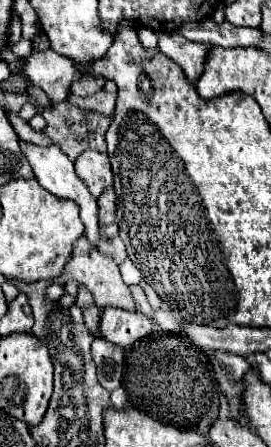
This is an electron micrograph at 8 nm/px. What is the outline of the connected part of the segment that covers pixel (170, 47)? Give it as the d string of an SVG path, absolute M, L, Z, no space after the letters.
M161 32L159 50L181 66L189 82L197 82L203 74L205 58L213 46L205 42L189 42L179 32Z

